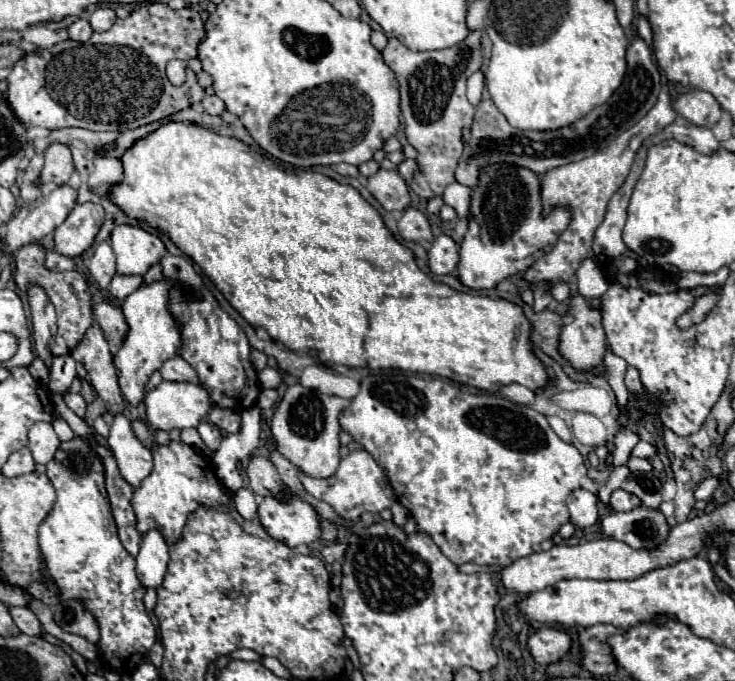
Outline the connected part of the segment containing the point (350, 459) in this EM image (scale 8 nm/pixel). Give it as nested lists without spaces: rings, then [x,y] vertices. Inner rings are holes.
[[[365,449],[353,451],[345,459],[341,459],[335,475],[331,475],[327,479],[315,479],[315,477],[309,477],[301,471],[297,475],[299,475],[299,481],[303,483],[303,487],[315,499],[329,503],[335,509],[335,513],[341,515],[345,521],[357,521],[359,515],[365,513],[365,511],[379,513],[379,511],[391,507],[397,501],[395,491],[393,491],[389,479],[385,477],[383,467],[379,467],[379,463]]]

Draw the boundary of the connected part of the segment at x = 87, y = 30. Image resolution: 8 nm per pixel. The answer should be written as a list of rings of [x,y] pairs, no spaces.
[[[77,19],[67,31],[69,31],[69,39],[73,39],[73,41],[89,41],[89,37],[93,33],[87,19]]]

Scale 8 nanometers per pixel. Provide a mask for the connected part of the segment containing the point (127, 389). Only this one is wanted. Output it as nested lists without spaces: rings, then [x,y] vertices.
[[[161,279],[149,285],[141,285],[123,303],[123,313],[129,325],[129,333],[123,345],[119,347],[119,351],[115,353],[113,363],[119,369],[119,387],[125,399],[129,401],[129,405],[137,405],[145,397],[145,385],[149,381],[149,375],[161,369],[161,365],[167,359],[179,355],[183,347],[179,323],[169,311],[169,291],[171,289],[179,289],[179,283]]]

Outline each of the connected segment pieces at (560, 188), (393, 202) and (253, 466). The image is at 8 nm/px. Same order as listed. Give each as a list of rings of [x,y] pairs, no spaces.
[[[659,69],[659,73],[661,73],[659,99],[657,99],[655,107],[643,119],[639,119],[633,127],[629,127],[625,133],[621,133],[617,139],[613,139],[605,149],[597,151],[595,155],[581,159],[581,161],[575,161],[575,163],[561,165],[557,169],[551,169],[549,173],[545,173],[541,177],[541,181],[543,181],[541,183],[541,197],[543,197],[545,211],[553,209],[555,205],[567,205],[573,209],[573,219],[571,219],[569,227],[565,229],[565,233],[561,233],[561,237],[557,239],[555,247],[547,253],[547,257],[533,263],[525,271],[525,279],[531,285],[535,285],[539,281],[549,281],[551,285],[555,285],[557,281],[569,281],[575,275],[577,265],[585,257],[593,257],[593,251],[591,251],[593,233],[605,217],[605,209],[607,209],[611,195],[623,185],[623,181],[625,181],[625,177],[633,165],[633,157],[635,157],[637,149],[641,147],[641,141],[645,141],[651,133],[659,133],[661,129],[665,129],[667,125],[671,125],[677,119],[677,113],[671,107],[667,77],[661,69]]]
[[[379,169],[365,185],[385,211],[403,211],[409,205],[409,189],[397,171]]]
[[[253,455],[249,459],[245,471],[249,477],[249,487],[255,495],[267,497],[269,493],[277,493],[277,489],[281,489],[281,485],[283,485],[277,469],[273,467],[273,463],[267,457]]]

